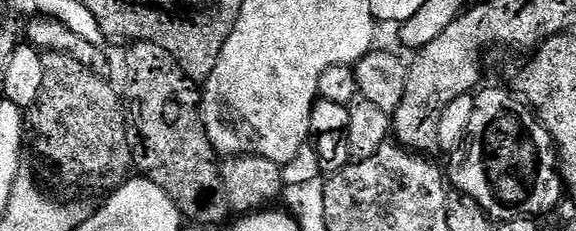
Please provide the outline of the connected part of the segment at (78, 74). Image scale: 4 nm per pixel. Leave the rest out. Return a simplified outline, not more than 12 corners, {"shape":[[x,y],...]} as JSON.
{"shape":[[46,51],[28,108],[61,183],[112,193],[134,170],[127,107]]}

